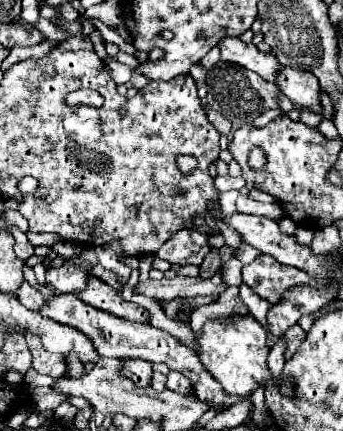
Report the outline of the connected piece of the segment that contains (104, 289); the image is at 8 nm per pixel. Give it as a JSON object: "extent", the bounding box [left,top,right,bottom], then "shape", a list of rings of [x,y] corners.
{"extent":[78,275,148,323],"shape":[[[88,275],[86,291],[80,291],[78,299],[82,299],[84,303],[88,303],[92,307],[102,309],[102,311],[110,311],[112,315],[118,315],[122,319],[130,319],[130,321],[138,321],[138,323],[148,321],[148,311],[134,305],[132,301],[124,301],[114,287],[110,287],[108,283],[104,283],[102,279],[98,279],[94,275]]]}

